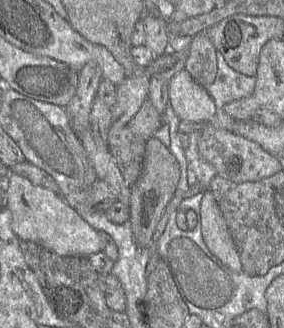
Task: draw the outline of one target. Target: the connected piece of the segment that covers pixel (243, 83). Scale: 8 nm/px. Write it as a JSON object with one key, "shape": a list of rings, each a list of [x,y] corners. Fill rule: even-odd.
{"shape":[[[216,52],[217,75],[214,82],[207,87],[208,94],[213,98],[217,111],[234,100],[239,100],[252,95],[256,77],[243,75],[232,69],[225,61],[221,52]]]}

